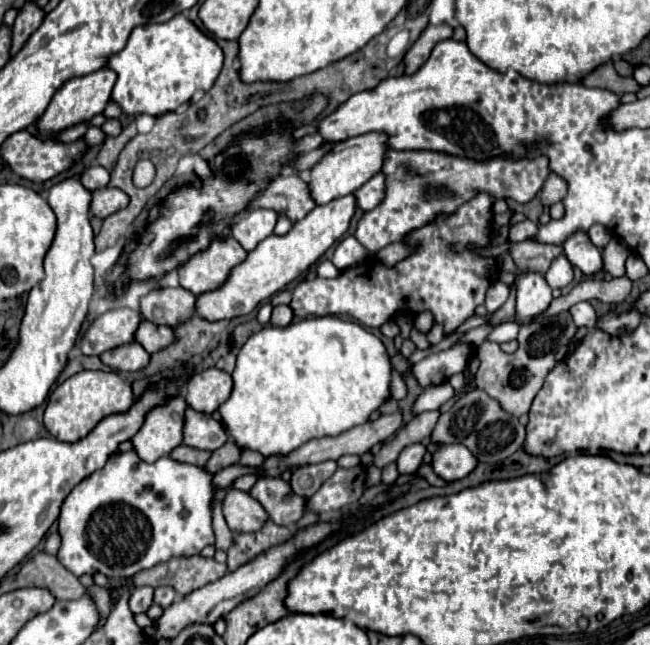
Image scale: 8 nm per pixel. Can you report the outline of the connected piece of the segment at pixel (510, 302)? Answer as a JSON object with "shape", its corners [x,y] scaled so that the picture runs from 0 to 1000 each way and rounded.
{"shape":[[[786,451],[783,464],[758,485],[752,485],[752,501],[755,504],[771,504],[771,501],[783,501],[792,498],[792,451]]]}

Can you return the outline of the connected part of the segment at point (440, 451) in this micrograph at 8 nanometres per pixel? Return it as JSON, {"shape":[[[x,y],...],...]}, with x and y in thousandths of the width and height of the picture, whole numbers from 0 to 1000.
{"shape":[[[672,690],[663,702],[663,724],[666,730],[685,746],[703,746],[718,740],[734,721],[728,702],[718,693],[703,690]]]}

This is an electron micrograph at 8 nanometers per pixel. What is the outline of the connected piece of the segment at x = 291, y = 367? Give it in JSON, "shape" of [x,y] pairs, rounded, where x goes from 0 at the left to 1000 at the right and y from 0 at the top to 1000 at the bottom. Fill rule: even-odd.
{"shape":[[[520,490],[482,491],[448,501],[445,507],[405,507],[389,516],[365,547],[365,569],[358,575],[362,606],[337,631],[349,659],[349,671],[374,696],[408,705],[445,702],[475,681],[522,674],[568,650],[574,637],[598,619],[602,560],[583,522],[562,513],[546,498],[528,498]]]}

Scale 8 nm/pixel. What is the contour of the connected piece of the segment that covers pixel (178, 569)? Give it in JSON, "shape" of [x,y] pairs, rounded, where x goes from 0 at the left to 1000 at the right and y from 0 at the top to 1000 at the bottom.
{"shape":[[[309,860],[266,864],[254,873],[245,873],[242,879],[214,885],[205,895],[205,910],[260,907],[272,916],[272,922],[285,926],[300,913],[309,913],[318,904],[340,898],[346,885],[349,885],[349,873],[334,873],[331,867],[318,867]]]}

